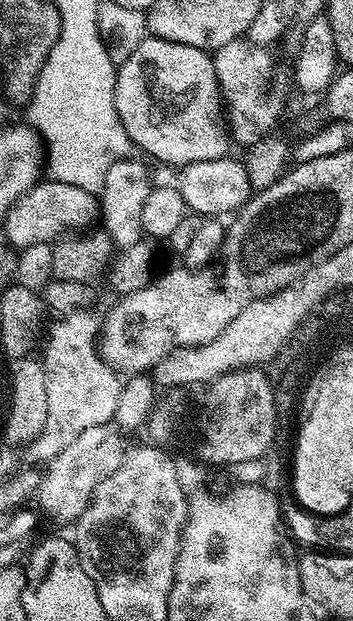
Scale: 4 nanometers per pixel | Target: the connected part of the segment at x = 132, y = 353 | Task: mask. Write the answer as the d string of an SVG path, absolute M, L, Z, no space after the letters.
M256 190L254 194L252 194L251 198L239 208L237 214L232 219L235 220L229 223L227 236L223 238L223 244L212 266L205 267L201 271L192 271L182 265L176 265L172 271L165 272L160 279L158 276L154 281L148 283L145 289L137 289L132 295L116 298L117 301L112 305L111 312L107 315L107 320L105 320L104 323L102 320L101 323L101 356L103 361L106 362L114 372L123 377L141 375L150 372L155 364L159 363L164 356L180 347L196 347L202 343L213 341L213 337L217 337L221 333L221 329L225 329L225 325L229 325L229 321L233 321L233 317L237 317L237 313L241 313L241 309L245 309L245 305L249 305L258 299L275 295L299 279L295 273L295 255L263 255L263 194L261 194L259 190Z

